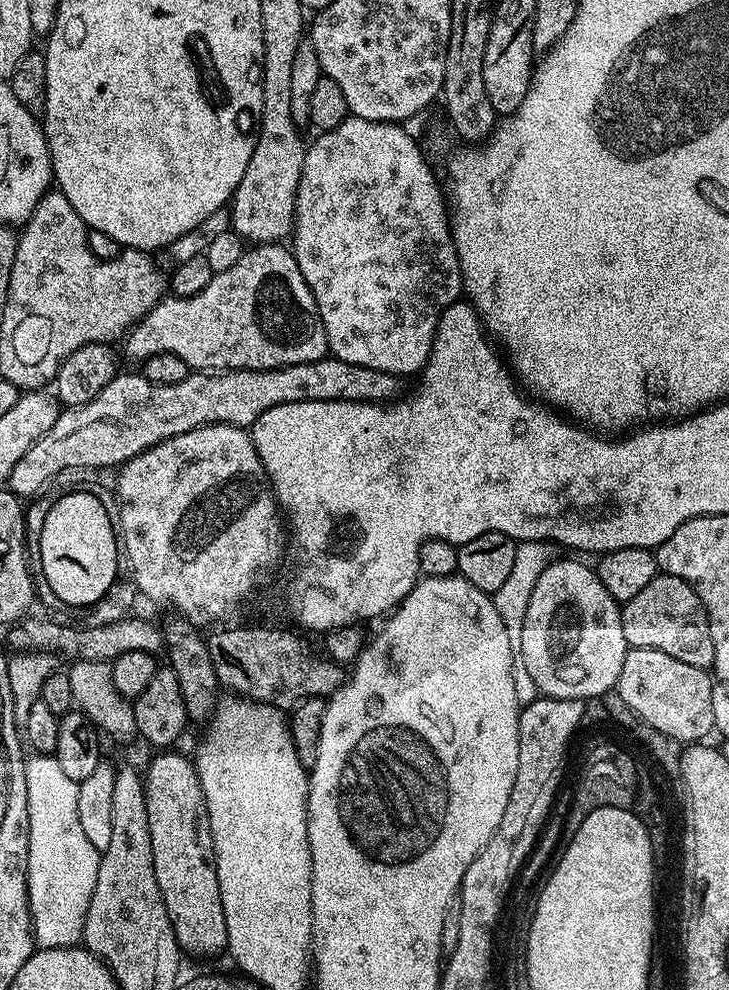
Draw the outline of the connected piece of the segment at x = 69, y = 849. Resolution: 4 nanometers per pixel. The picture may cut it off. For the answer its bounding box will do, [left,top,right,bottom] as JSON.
[24,754,102,948]

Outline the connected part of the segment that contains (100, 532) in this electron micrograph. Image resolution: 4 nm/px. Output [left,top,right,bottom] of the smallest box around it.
[39,492,118,610]

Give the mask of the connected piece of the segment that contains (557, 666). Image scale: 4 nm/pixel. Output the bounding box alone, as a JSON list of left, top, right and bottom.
[522,558,629,702]

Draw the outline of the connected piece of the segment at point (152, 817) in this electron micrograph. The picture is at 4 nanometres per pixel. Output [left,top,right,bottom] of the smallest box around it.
[143,750,228,956]

